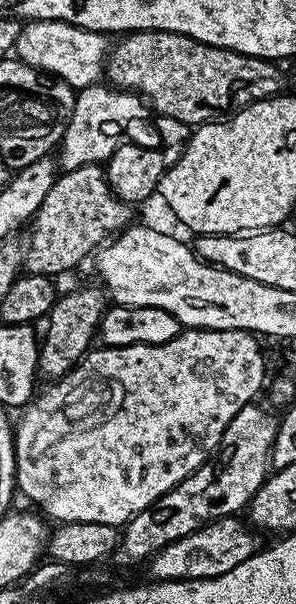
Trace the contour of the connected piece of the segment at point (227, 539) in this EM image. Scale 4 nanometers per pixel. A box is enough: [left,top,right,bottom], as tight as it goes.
[148,516,259,582]

